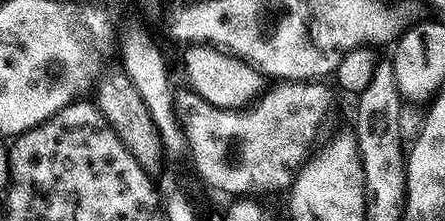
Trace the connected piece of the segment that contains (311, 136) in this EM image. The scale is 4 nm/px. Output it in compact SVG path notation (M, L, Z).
M321 80L307 82L278 81L270 85L252 104L240 110L219 108L204 102L198 95L193 98L193 110L180 110L181 123L186 138L193 138L187 150L193 154L197 170L217 190L233 196L253 196L256 190L281 190L297 179L302 167L309 162L317 142L317 129L325 122L325 117L333 110L333 94Z

